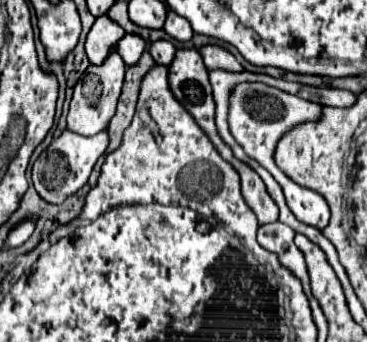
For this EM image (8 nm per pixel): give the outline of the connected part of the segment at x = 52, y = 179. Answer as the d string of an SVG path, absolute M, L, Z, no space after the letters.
M66 128L60 136L52 140L52 144L38 156L38 160L32 166L32 182L38 194L52 204L64 202L68 196L72 196L78 188L86 184L96 160L106 152L108 142L108 130L102 130L96 136L82 136Z

